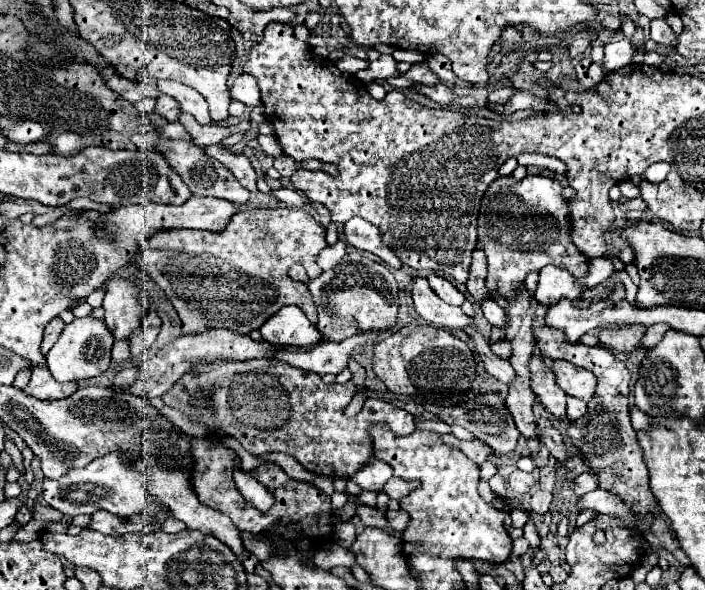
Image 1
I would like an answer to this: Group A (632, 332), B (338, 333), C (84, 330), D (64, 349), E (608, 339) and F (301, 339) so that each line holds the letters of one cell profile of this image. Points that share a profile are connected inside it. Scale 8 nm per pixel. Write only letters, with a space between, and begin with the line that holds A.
A E
B
C D
F

